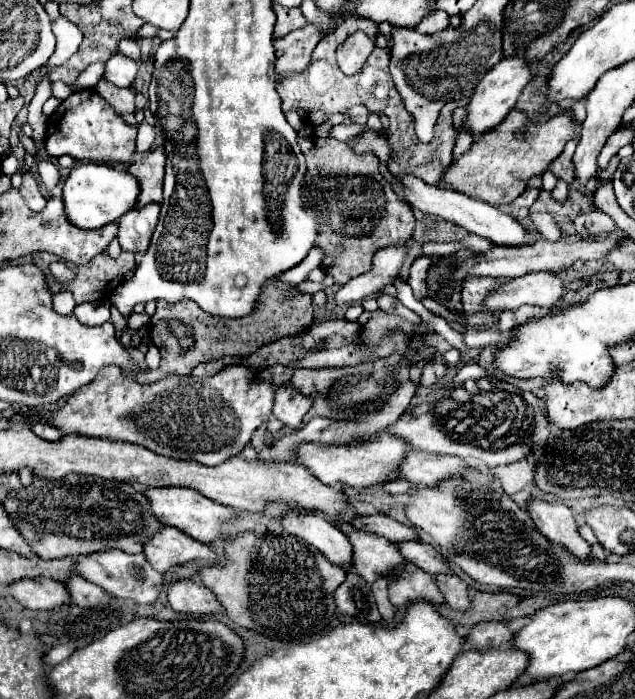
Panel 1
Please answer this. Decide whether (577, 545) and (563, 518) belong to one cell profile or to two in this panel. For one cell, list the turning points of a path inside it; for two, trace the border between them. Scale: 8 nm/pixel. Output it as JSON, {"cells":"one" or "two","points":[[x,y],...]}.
{"cells":"one","points":[[564,532]]}

